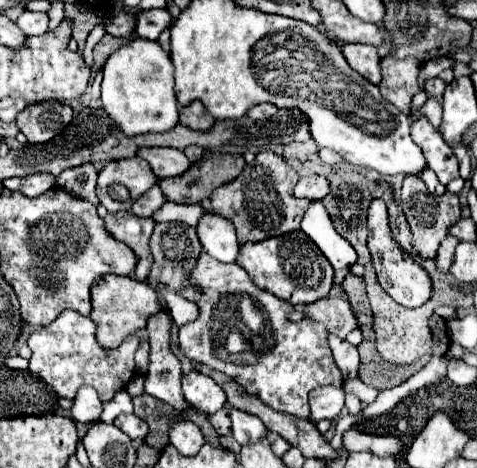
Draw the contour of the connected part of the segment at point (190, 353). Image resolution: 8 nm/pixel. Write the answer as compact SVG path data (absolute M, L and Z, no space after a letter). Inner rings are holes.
M202 251L194 271L186 275L192 287L202 287L202 295L196 301L200 311L198 319L186 323L178 329L178 347L186 359L192 363L202 363L212 369L218 369L240 383L250 395L262 399L268 407L280 413L290 413L294 417L306 417L308 393L310 389L322 385L342 387L342 373L336 369L332 351L326 341L326 333L346 337L358 327L356 317L346 303L346 297L324 297L306 307L310 319L292 323L288 315L294 311L290 303L270 295L268 291L258 289L250 283L250 277L236 263L218 263L214 257ZM248 293L264 317L264 331L256 339L246 337L244 325L240 325L240 297ZM286 323L292 323L294 331L284 331Z

